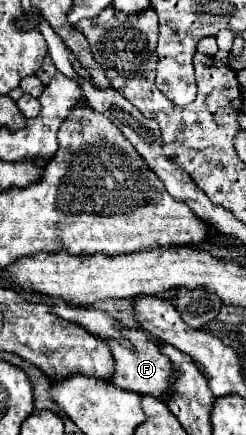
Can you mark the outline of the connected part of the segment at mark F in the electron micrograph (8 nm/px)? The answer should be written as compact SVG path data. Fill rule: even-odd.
M126 327L124 339L128 339L132 347L124 347L116 339L108 339L110 351L114 355L114 367L116 367L110 381L120 389L128 389L128 391L134 391L138 395L152 395L156 399L162 399L164 393L168 393L168 389L172 387L172 381L174 381L170 359L160 353L158 343L154 343L154 339L148 337L148 333L142 331L142 329Z

